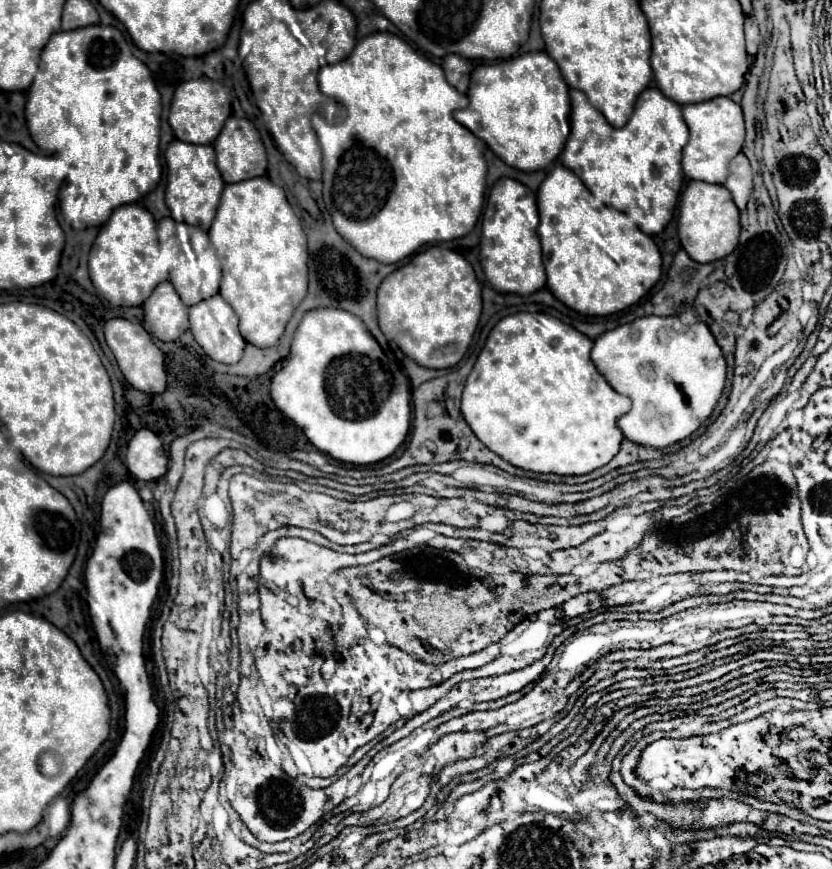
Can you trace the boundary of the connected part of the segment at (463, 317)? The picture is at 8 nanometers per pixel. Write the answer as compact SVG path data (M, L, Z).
M440 245L431 246L381 282L377 290L379 328L387 340L395 342L417 364L425 368L453 368L465 356L477 328L482 312L481 290L475 272L464 256Z

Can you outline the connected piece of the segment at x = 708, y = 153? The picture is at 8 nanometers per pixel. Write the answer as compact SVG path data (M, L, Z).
M713 98L701 104L683 106L683 118L689 126L689 142L683 148L683 172L687 180L703 180L709 184L725 184L727 166L741 152L745 126L741 106L731 98Z

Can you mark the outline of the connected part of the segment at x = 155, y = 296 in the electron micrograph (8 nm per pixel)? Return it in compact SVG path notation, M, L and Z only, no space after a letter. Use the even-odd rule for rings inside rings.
M161 282L143 304L145 330L163 342L177 340L187 328L187 306L177 296L171 282Z

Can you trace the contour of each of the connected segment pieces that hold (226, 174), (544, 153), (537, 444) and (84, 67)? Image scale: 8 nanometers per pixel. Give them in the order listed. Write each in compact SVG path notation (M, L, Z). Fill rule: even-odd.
M237 116L227 118L227 122L225 122L221 134L217 136L217 140L213 142L213 146L217 152L217 168L225 182L241 182L241 180L249 180L249 178L267 174L265 146L261 142L257 128L247 118L237 118Z
M527 52L517 58L481 64L471 74L469 86L469 106L455 114L455 120L469 128L477 138L487 142L487 146L509 166L523 172L545 170L559 160L561 148L569 138L569 86L565 84L557 64L549 58L547 52Z
M529 312L505 316L489 332L485 348L465 382L463 418L489 450L517 468L565 476L589 474L605 466L619 452L623 432L617 428L617 420L629 412L629 398L613 392L609 382L597 372L589 356L591 350L593 340L559 318Z
M87 26L87 28L77 28L71 32L57 32L51 36L49 44L45 46L51 52L47 52L47 60L43 54L43 62L47 62L47 67L39 67L37 76L31 84L29 90L23 92L27 97L27 104L25 104L25 118L27 118L27 128L29 134L33 138L33 142L47 154L59 156L65 162L71 164L73 172L69 174L69 178L65 180L65 184L59 190L59 202L61 202L61 212L65 222L69 222L75 230L85 230L89 226L101 226L105 224L105 220L109 220L111 212L121 206L121 204L133 204L139 202L145 194L153 192L157 182L161 180L161 162L159 162L159 134L161 134L161 96L159 90L153 82L153 76L149 72L149 68L137 60L131 50L129 44L125 40L125 36L115 28L115 26Z

